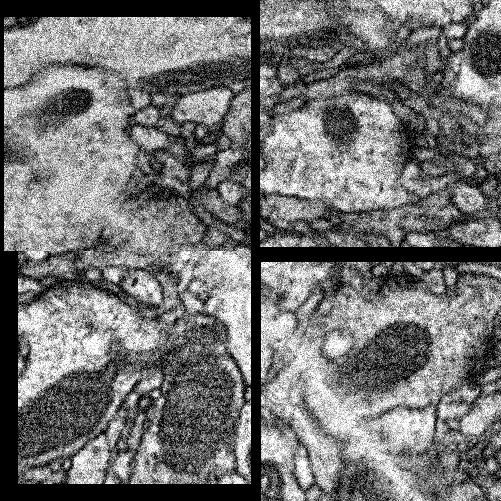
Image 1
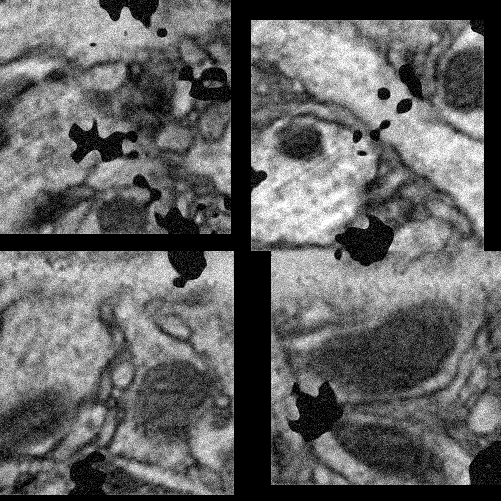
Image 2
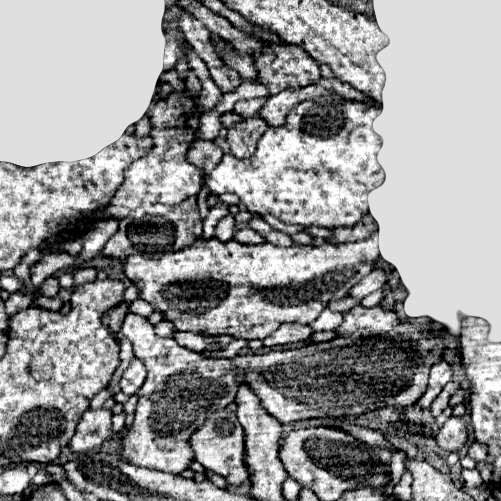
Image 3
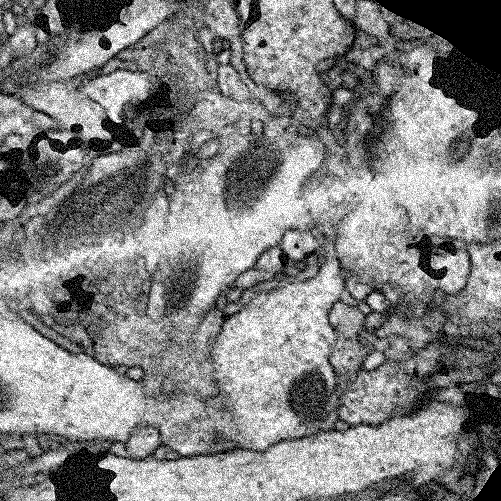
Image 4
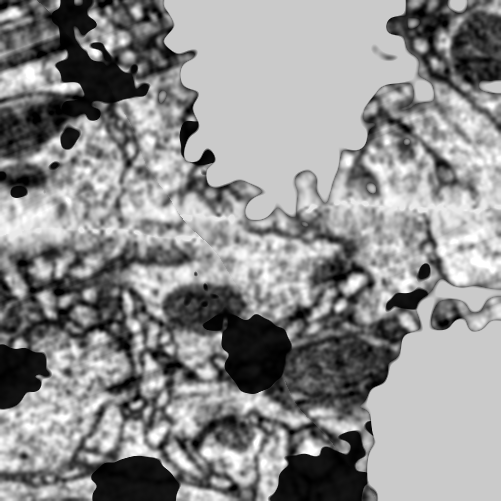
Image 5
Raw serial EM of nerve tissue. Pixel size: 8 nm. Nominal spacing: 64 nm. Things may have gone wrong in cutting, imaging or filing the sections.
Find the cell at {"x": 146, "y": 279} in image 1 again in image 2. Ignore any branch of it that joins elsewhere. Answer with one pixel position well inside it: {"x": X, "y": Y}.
{"x": 172, "y": 386}

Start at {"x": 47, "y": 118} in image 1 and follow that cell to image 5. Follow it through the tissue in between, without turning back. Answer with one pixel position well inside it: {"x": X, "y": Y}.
{"x": 34, "y": 175}

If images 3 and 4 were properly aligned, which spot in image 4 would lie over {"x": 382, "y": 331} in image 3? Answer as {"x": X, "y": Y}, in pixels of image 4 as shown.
{"x": 111, "y": 290}

